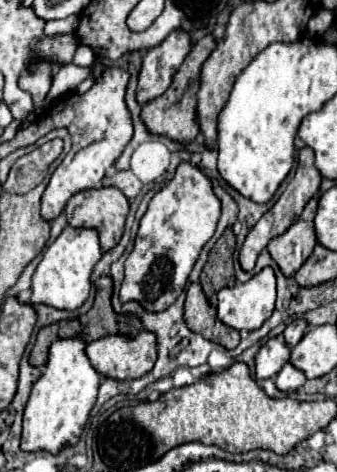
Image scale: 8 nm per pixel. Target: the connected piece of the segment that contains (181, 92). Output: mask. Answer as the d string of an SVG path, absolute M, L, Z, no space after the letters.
M214 35L202 37L192 47L188 57L184 59L182 67L174 75L174 81L166 89L166 93L162 93L160 97L152 99L150 103L146 103L142 107L142 121L146 121L146 127L150 129L150 133L166 135L166 137L170 137L174 141L182 141L182 143L188 143L188 141L192 141L198 135L200 125L198 125L198 113L196 113L196 93L200 89L200 69L202 69L204 61L208 59L208 55L212 53L214 47L216 47Z

